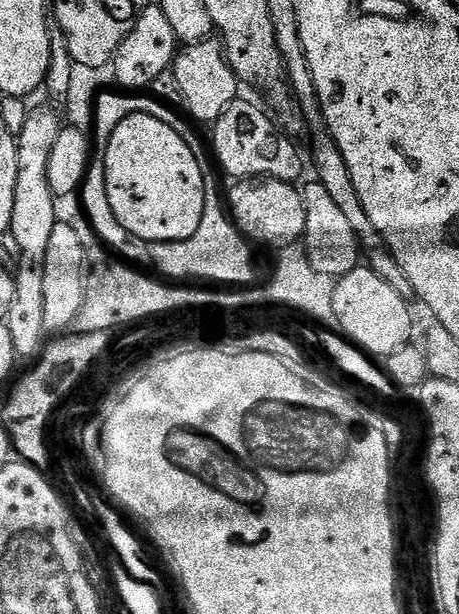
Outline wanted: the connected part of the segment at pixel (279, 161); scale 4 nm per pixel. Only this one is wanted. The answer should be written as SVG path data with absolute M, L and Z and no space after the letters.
M239 96L234 102L232 102L232 104L229 105L229 107L227 107L227 109L223 112L223 116L219 116L216 122L212 123L211 130L213 130L213 150L215 153L217 153L218 164L230 174L230 179L233 180L240 180L242 178L274 178L275 180L283 180L284 182L291 182L294 184L300 183L302 181L301 173L303 173L305 170L305 162L303 159L301 159L301 154L299 151L297 151L296 144L293 143L296 141L294 141L292 137L286 136L284 133L282 133L282 131L275 125L275 122L275 127L273 127L272 120L268 118L270 115L266 113L264 109L262 110L263 111L261 111L255 103L248 102L248 100L245 99L245 96Z

